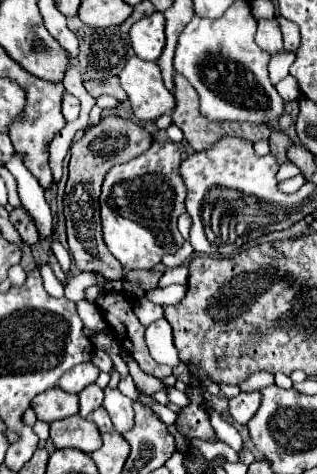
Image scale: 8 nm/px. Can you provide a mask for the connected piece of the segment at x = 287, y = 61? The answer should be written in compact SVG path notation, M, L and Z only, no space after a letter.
M281 53L281 55L275 55L271 61L269 61L269 75L271 75L271 83L277 85L283 77L289 75L289 67L295 59L295 53Z

